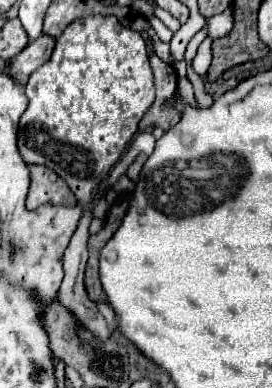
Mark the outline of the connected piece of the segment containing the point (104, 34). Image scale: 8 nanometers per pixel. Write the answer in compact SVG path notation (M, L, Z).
M87 16L75 20L57 38L51 58L37 68L27 86L29 106L19 122L19 150L27 164L41 164L57 172L77 200L87 206L79 228L75 230L65 254L65 278L57 292L65 304L95 338L111 336L97 304L89 300L83 284L87 264L87 238L91 224L91 198L99 182L117 164L127 144L133 140L141 118L155 102L153 70L147 56L145 40L139 32L125 28L115 16Z

